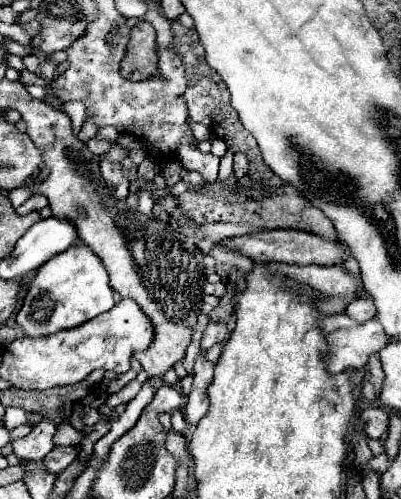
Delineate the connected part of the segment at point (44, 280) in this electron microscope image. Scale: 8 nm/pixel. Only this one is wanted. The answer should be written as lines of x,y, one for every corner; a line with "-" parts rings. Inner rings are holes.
78,244
38,268
28,284
16,322
28,336
48,336
64,328
80,326
112,306
114,298
104,264
86,244

